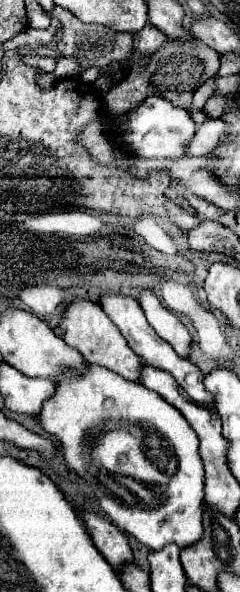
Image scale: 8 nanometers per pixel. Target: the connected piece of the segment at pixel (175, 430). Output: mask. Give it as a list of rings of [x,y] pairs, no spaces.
[[[88,364],[84,374],[64,370],[54,380],[54,394],[36,416],[38,424],[58,440],[68,472],[84,480],[96,496],[100,508],[126,534],[134,536],[150,550],[162,550],[168,542],[190,546],[202,538],[204,468],[198,454],[198,438],[186,418],[138,382],[130,382],[108,368]]]

